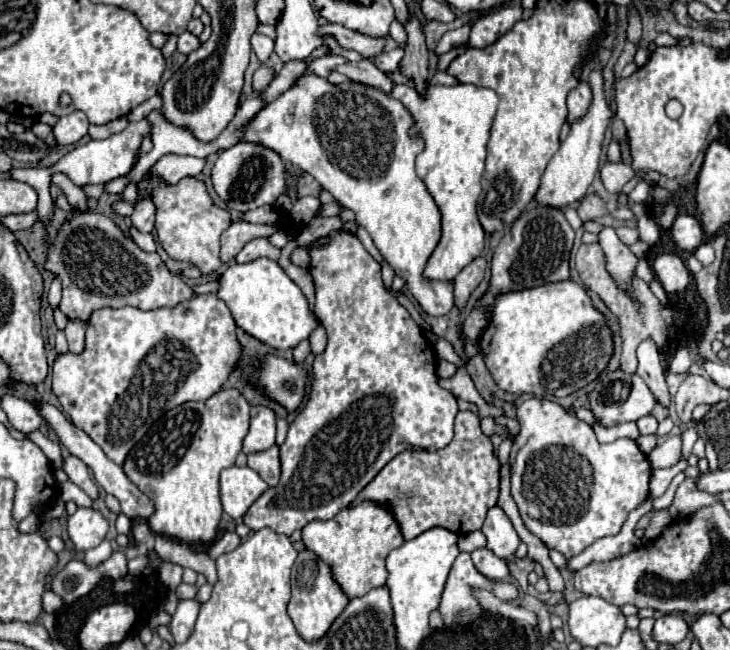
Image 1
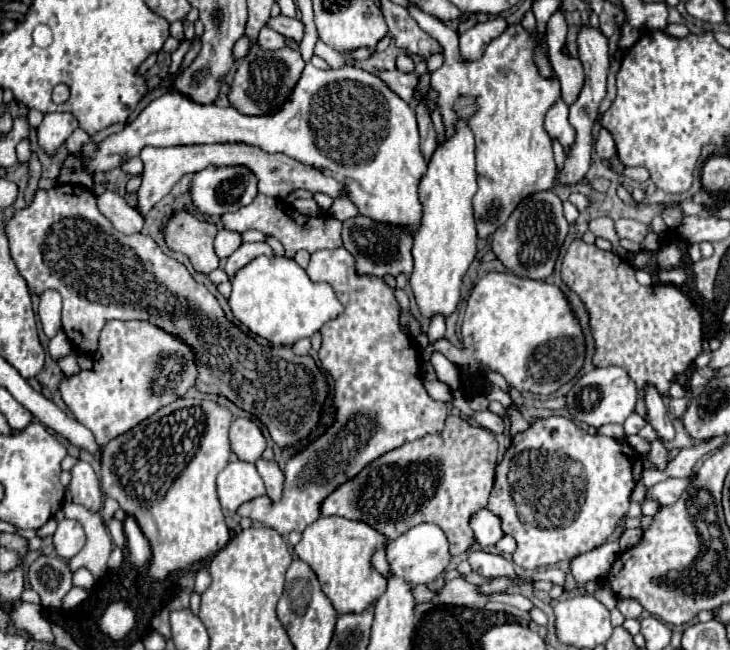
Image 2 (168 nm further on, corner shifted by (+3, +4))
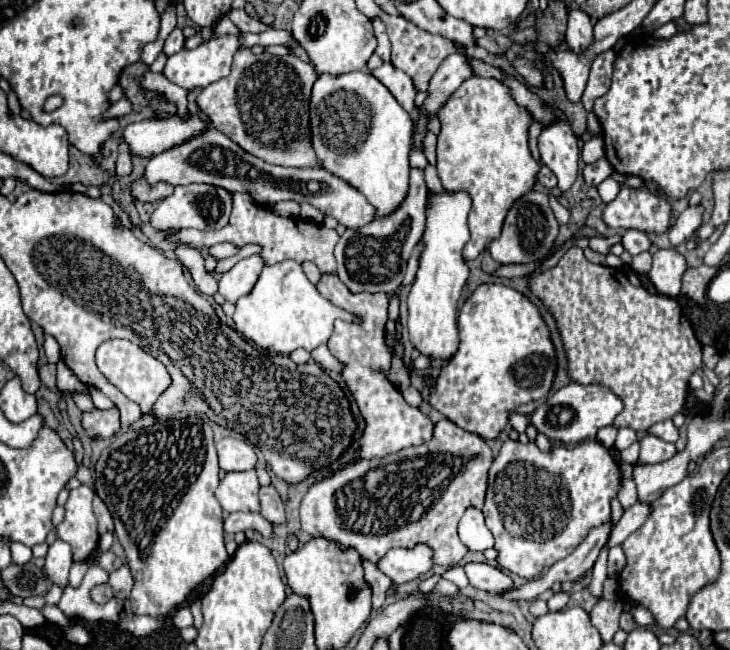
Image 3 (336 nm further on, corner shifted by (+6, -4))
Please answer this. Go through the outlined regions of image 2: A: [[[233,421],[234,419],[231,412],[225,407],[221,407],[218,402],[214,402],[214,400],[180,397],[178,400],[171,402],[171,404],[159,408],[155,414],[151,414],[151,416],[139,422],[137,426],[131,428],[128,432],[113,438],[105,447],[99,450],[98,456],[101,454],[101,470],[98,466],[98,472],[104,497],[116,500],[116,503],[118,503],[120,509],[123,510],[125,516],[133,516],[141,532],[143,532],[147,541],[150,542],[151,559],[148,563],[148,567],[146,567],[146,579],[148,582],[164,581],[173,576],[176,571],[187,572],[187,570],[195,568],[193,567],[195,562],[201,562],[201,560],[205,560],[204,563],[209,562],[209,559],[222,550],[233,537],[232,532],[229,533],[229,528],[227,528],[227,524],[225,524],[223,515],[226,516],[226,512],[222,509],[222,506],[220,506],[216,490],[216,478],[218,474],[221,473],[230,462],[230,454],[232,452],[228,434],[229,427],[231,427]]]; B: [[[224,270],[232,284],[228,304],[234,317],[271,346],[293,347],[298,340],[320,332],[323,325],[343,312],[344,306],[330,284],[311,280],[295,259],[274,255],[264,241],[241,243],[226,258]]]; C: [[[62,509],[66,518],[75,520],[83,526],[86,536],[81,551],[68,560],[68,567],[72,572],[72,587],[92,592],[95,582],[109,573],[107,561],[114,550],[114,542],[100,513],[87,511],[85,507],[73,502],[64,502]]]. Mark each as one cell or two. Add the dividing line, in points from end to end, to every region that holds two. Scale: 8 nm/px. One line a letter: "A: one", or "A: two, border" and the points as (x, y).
A: one
B: two, border (274, 255), (268, 256), (264, 254), (255, 257), (230, 279)
C: two, border (72, 573), (79, 567), (84, 567), (96, 580)

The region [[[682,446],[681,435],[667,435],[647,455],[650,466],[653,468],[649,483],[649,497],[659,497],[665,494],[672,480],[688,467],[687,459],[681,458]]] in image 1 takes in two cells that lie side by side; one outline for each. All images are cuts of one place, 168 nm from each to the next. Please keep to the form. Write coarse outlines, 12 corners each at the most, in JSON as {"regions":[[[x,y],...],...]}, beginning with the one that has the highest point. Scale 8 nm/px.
{"regions":[[[681,435],[665,439],[647,455],[651,468],[678,464]],[[687,459],[653,469],[649,497],[666,493],[672,480],[688,467]]]}

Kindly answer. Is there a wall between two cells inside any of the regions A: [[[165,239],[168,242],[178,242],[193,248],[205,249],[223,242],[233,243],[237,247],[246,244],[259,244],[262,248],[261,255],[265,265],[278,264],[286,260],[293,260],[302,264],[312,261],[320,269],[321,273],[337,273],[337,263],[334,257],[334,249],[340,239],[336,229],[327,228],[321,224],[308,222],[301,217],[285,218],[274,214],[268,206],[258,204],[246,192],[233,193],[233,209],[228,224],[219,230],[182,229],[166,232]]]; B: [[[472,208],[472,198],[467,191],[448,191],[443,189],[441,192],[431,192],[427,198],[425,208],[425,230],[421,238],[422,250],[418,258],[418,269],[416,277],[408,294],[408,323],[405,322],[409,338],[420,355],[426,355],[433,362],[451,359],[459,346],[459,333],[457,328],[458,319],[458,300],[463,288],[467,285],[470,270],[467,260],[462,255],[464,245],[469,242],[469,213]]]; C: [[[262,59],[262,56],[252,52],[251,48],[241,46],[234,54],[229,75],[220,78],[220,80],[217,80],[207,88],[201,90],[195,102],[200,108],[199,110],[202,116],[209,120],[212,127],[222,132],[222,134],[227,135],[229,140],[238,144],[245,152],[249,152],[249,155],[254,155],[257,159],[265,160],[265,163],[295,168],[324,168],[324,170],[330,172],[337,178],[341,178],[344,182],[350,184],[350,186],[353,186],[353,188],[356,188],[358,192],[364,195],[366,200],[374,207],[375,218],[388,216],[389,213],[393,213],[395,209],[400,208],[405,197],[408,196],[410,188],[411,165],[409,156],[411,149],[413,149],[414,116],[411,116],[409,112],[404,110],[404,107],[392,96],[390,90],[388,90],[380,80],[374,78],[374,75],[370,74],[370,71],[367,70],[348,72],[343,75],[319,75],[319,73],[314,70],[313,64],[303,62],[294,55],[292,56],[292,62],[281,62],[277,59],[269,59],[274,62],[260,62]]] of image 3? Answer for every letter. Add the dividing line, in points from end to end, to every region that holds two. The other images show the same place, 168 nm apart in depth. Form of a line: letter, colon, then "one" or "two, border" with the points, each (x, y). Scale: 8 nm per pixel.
A: one
B: one
C: two, border (319, 75), (311, 87), (308, 103), (308, 123), (310, 147), (320, 166)

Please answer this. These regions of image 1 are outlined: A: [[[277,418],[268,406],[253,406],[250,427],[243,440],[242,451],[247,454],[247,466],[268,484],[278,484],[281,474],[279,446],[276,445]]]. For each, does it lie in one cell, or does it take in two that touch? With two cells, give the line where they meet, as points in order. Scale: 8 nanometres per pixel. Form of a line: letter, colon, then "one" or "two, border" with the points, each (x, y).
A: two, border (274, 442), (265, 449), (252, 451), (247, 454)

